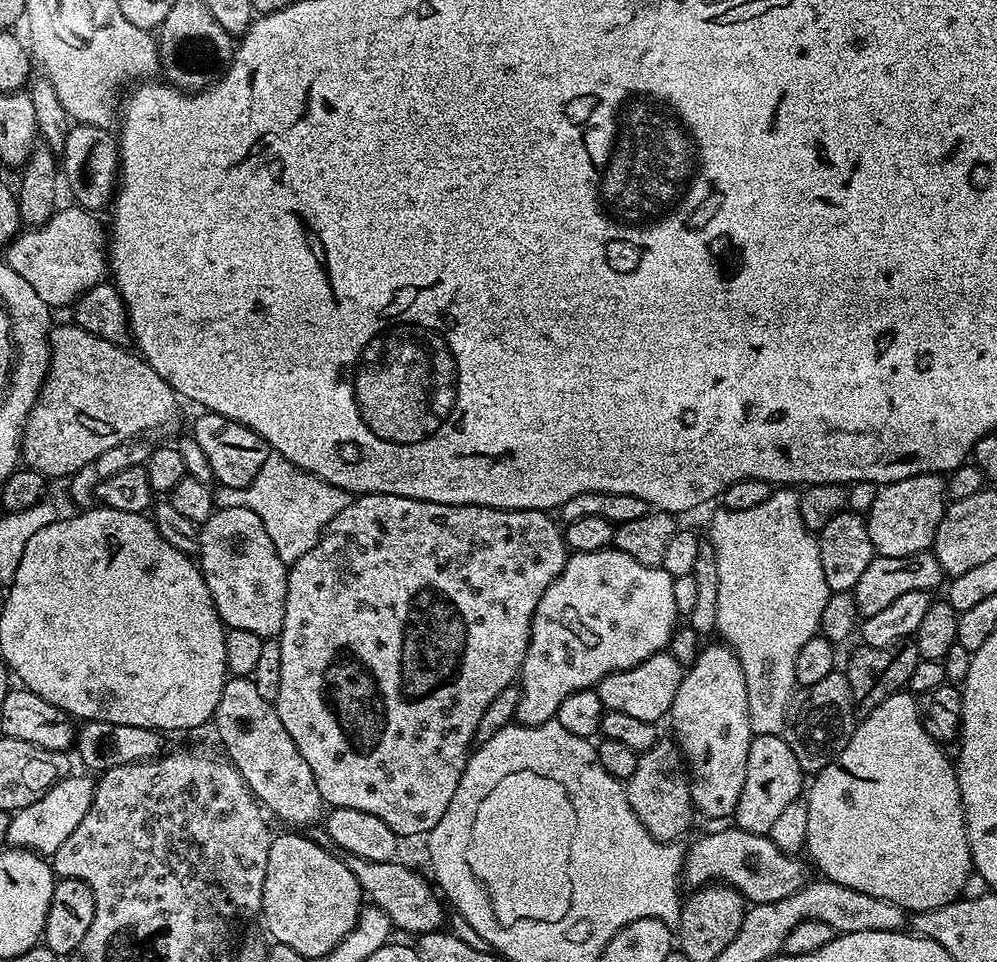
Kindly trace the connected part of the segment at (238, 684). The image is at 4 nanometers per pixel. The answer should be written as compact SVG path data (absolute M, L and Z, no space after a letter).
M232 676L222 686L215 724L216 736L224 747L223 755L232 761L253 796L269 813L277 812L284 820L307 826L319 821L316 819L320 816L320 808L325 807L325 802L318 795L318 786L310 765L306 758L302 758L298 746L294 746L294 738L286 734L286 726L282 726L282 718L278 718L275 703L266 701L257 693L251 678Z

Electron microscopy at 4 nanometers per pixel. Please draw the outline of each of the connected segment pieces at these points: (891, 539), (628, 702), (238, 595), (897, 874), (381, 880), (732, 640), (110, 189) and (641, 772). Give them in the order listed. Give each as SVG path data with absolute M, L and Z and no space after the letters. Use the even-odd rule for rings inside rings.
M930 472L880 486L874 504L866 513L873 553L877 556L902 558L929 551L938 530L938 522L942 522L944 517L945 507L945 481Z
M665 650L646 658L646 662L638 662L638 666L630 666L626 670L603 676L595 689L607 711L631 714L642 722L656 724L663 716L665 719L671 713L674 694L678 694L678 686L685 671L686 669L672 657L671 651Z
M221 508L213 511L205 524L199 525L198 567L204 573L204 581L214 598L214 606L228 628L250 630L265 638L279 637L282 622L286 618L286 586L288 568L278 558L278 550L258 514L245 508Z
M901 690L890 694L872 712L867 713L857 723L852 731L850 742L837 754L835 760L829 762L821 772L811 777L810 787L806 792L808 809L810 810L810 826L808 827L808 843L806 845L807 855L812 855L811 863L821 868L827 879L838 882L842 886L850 886L850 890L862 890L862 894L874 894L874 898L886 898L886 902L894 902L899 908L915 914L945 908L952 904L961 895L963 883L969 872L973 871L972 851L968 845L968 831L964 825L964 807L956 781L956 769L953 761L943 747L937 744L930 734L926 734L924 720L920 717L921 705L917 697L907 690Z
M348 856L346 863L348 869L354 874L358 882L361 893L368 896L375 907L380 908L392 919L393 929L404 932L419 934L422 932L435 932L443 929L446 924L444 916L445 901L441 893L430 883L429 877L423 876L420 872L415 872L412 868L407 868L401 862L370 862L357 856ZM428 880L429 884L428 885Z
M788 486L773 491L766 502L750 506L750 510L721 507L712 516L712 555L718 566L719 639L732 649L746 674L748 709L753 736L778 736L784 730L784 715L798 685L794 665L802 646L817 635L822 609L829 598L826 574L822 574L822 558L817 537L802 522L800 492Z
M73 123L66 134L63 152L59 153L62 180L72 191L77 205L89 210L107 209L113 203L120 179L120 146L117 137L107 128Z
M661 738L650 750L636 757L636 769L626 782L628 801L642 826L659 844L679 841L692 824L692 786L679 744L672 738Z

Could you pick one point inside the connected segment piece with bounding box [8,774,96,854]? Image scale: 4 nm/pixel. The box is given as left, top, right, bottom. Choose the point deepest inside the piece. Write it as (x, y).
(41, 827)

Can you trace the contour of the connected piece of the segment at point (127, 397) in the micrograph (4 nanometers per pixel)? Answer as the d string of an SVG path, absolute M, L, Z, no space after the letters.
M75 322L68 324L57 323L52 331L48 333L48 347L50 355L48 357L48 371L43 377L42 383L39 385L40 393L34 396L34 403L28 422L24 426L24 434L22 437L22 460L27 467L32 468L35 472L41 472L46 478L52 476L64 476L63 478L71 478L78 470L82 470L82 466L86 466L90 462L94 462L94 458L98 458L102 454L106 454L106 450L114 450L114 446L119 444L127 444L135 441L136 436L140 436L143 432L152 432L155 428L160 428L163 424L168 424L176 416L176 403L178 397L172 391L168 381L163 380L157 372L150 367L143 356L135 351L127 352L129 349L123 344L115 344L114 342L106 342L106 338L98 338L98 334L90 334L90 330L82 330Z

